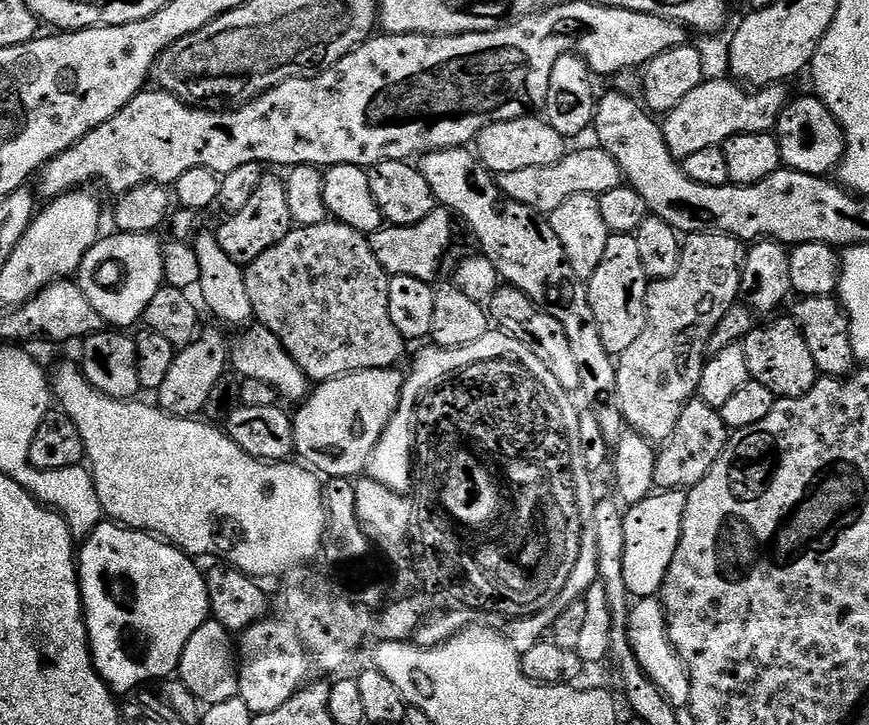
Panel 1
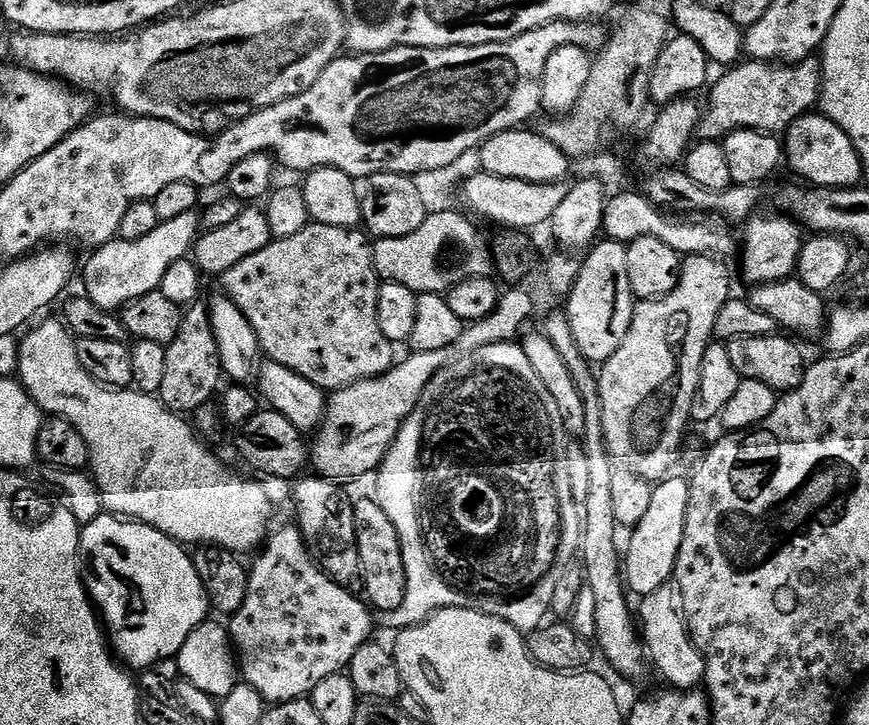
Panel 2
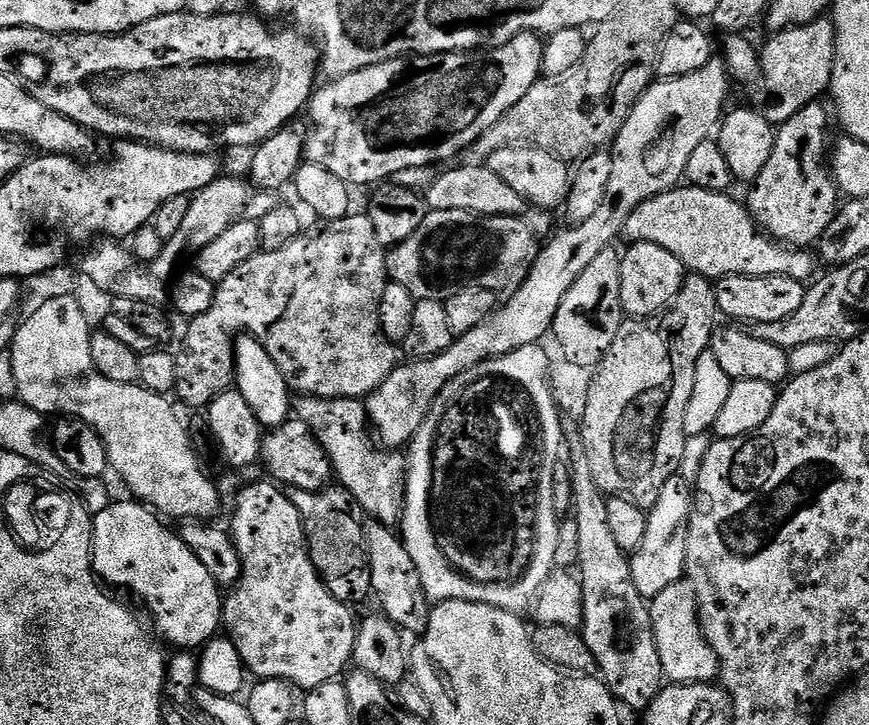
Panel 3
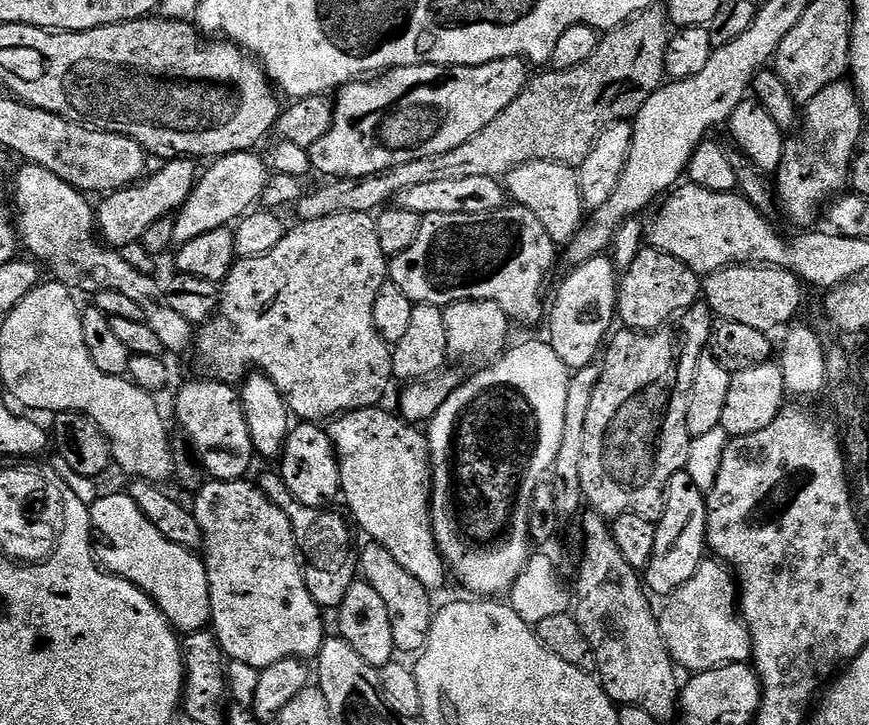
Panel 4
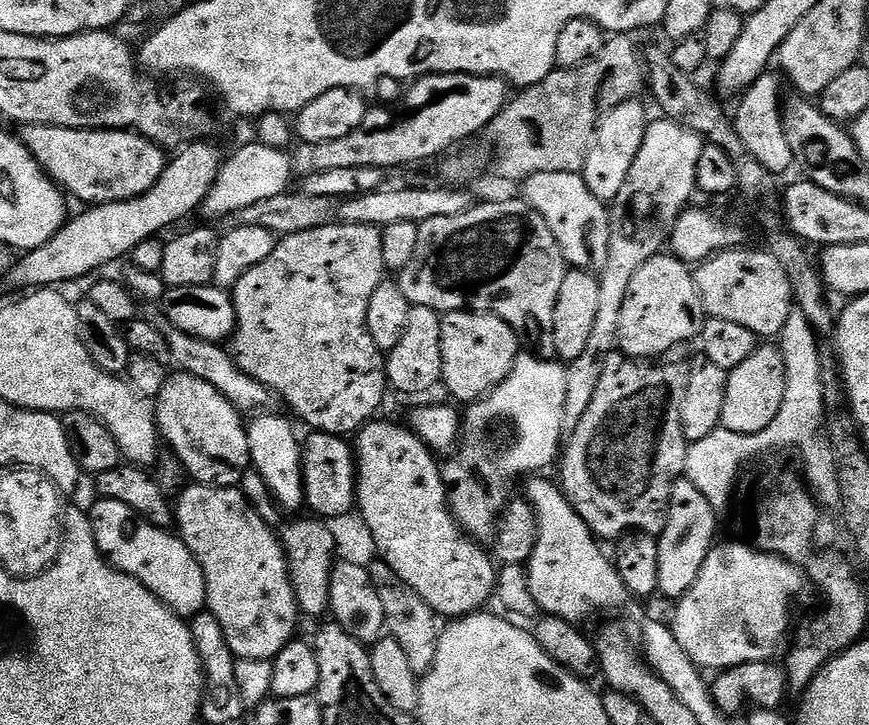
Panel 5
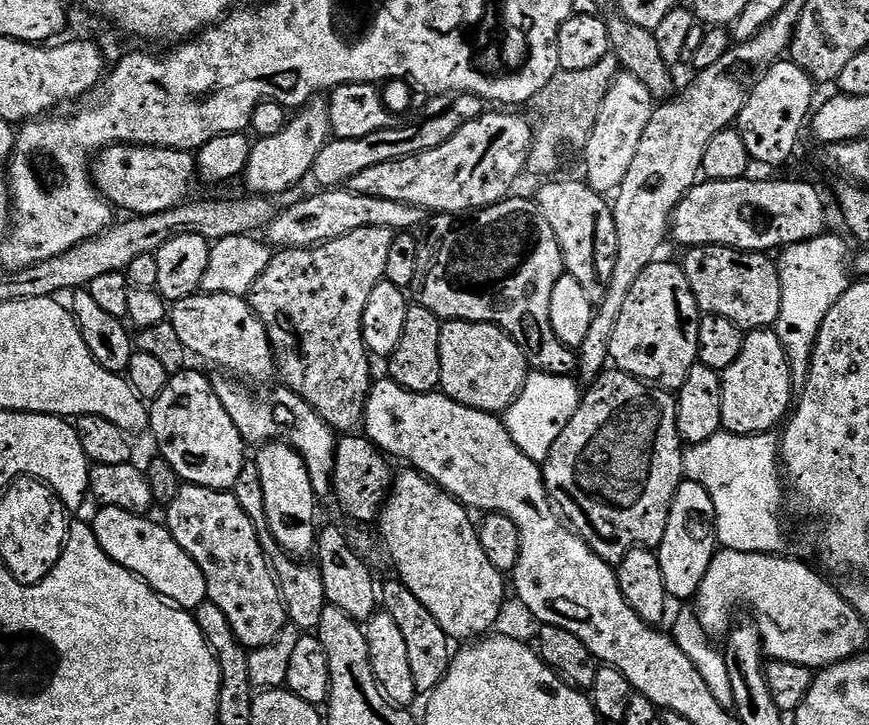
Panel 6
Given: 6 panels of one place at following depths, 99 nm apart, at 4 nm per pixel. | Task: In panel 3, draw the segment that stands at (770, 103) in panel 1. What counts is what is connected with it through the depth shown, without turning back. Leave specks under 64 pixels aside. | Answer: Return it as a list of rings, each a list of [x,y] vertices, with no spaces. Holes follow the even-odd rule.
[[[821,18],[797,28],[785,28],[771,38],[758,55],[766,73],[766,88],[772,91],[770,119],[773,125],[779,126],[794,118],[798,110],[817,103],[820,95],[831,89],[836,65],[836,25],[831,19]]]

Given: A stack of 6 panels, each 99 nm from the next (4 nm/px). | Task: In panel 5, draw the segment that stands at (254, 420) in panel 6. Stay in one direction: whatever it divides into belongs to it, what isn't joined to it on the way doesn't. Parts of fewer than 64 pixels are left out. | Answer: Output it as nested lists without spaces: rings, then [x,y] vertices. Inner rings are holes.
[[[167,322],[163,323],[160,329],[167,340],[168,348],[170,348],[172,364],[179,371],[189,373],[192,377],[201,378],[204,382],[210,383],[237,408],[237,411],[250,414],[265,409],[262,407],[272,399],[268,388],[262,386],[256,379],[250,379],[245,372],[241,371],[235,360],[232,359],[231,353],[227,349],[222,350],[223,347],[219,343],[186,335]]]

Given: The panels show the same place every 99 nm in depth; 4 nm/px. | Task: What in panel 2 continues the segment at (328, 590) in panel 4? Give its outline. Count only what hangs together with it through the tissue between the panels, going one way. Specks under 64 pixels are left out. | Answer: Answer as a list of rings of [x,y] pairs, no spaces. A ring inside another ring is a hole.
[[[319,474],[305,475],[297,479],[296,516],[304,544],[312,559],[333,580],[349,582],[360,576],[358,534],[354,526],[353,501],[344,493],[343,483],[327,479]],[[308,476],[308,477],[307,477]],[[305,479],[305,480],[304,480]],[[300,519],[300,520],[299,520]]]

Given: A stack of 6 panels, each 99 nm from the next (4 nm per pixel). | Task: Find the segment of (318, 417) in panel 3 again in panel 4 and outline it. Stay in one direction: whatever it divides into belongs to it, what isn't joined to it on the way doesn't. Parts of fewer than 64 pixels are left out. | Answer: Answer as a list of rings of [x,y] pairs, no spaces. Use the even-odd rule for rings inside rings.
[[[384,406],[359,408],[343,413],[327,425],[326,431],[336,451],[336,461],[340,467],[340,491],[342,500],[352,511],[351,519],[356,519],[355,527],[368,535],[367,539],[378,546],[386,546],[390,554],[422,586],[436,590],[444,584],[442,556],[434,543],[430,531],[430,465],[428,462],[428,437],[420,432],[415,423],[401,418],[395,411],[387,412]]]

